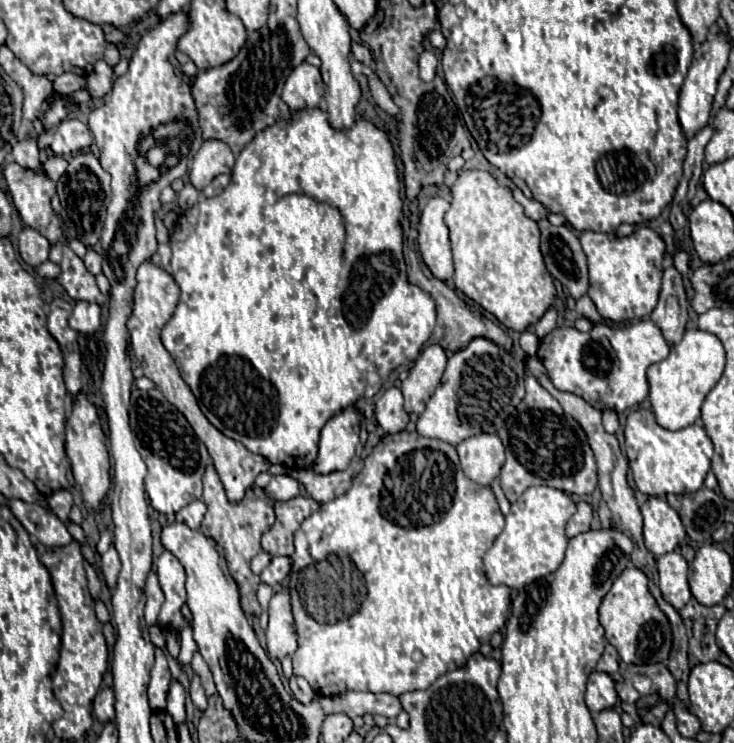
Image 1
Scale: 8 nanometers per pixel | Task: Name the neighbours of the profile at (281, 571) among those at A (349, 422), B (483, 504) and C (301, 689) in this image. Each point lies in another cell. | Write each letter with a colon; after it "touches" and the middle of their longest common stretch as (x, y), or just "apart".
A: apart
B: touches (290, 568)
C: apart

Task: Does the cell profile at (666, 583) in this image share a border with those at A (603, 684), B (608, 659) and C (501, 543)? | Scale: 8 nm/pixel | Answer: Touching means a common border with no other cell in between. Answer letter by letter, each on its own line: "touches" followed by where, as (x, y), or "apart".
A: apart
B: apart
C: apart

